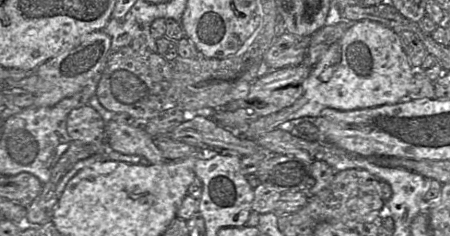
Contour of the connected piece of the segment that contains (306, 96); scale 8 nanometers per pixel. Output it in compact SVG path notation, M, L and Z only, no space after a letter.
M361 20L351 23L343 36L322 55L305 81L303 95L291 106L247 124L244 130L232 131L256 139L289 121L316 118L325 108L350 111L396 104L408 96L416 68L412 67L398 34L381 23Z

